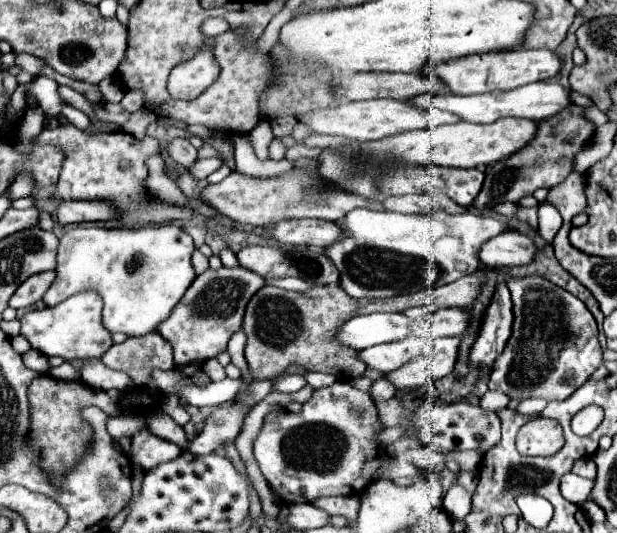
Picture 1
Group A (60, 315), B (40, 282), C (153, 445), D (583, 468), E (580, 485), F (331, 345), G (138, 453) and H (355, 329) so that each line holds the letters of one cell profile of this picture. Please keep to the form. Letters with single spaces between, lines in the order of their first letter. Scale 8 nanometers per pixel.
A
B
C G
D
E
F
H

